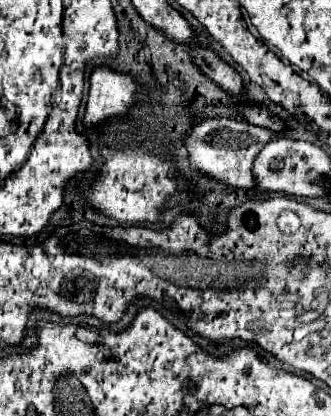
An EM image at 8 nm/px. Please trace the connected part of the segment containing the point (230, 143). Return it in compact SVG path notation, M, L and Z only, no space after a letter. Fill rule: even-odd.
M215 117L215 119L193 123L187 135L183 137L183 145L187 147L189 163L201 173L221 183L227 183L231 187L251 189L255 187L255 181L251 177L251 163L269 139L271 139L271 131L267 131L265 127L255 127L251 123L237 121L237 119Z

